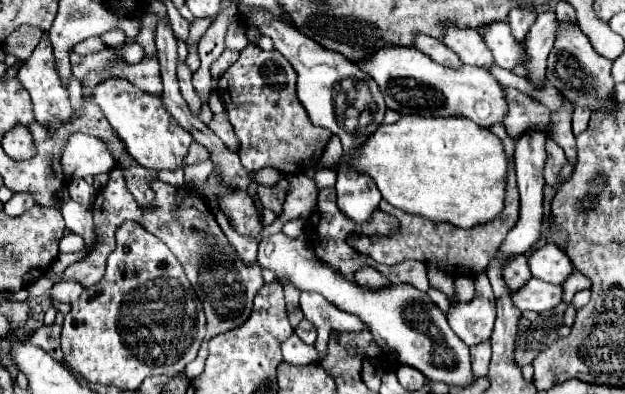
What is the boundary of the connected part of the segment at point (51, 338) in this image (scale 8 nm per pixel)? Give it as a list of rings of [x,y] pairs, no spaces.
[[[58,315],[54,327],[40,327],[34,335],[30,335],[26,339],[26,343],[38,345],[44,351],[48,351],[50,357],[54,357],[56,361],[62,361],[62,351],[60,351],[60,341],[58,341],[60,339],[60,321],[62,321],[62,317]]]

